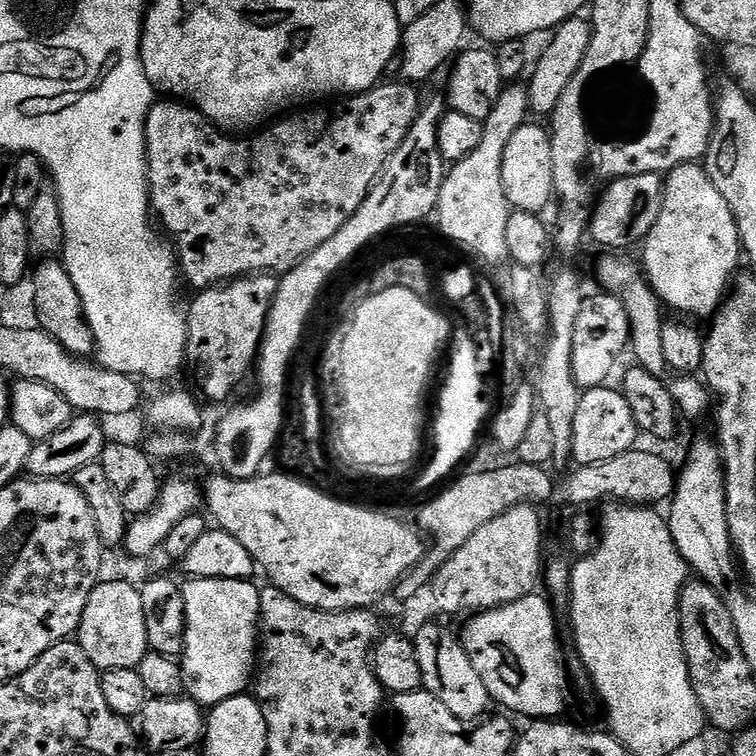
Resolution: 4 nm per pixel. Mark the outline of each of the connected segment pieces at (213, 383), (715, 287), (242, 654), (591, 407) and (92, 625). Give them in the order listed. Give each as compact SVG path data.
M257 274L254 276L240 276L237 280L230 280L223 284L213 284L195 293L192 305L187 305L188 317L188 351L187 359L192 360L204 371L200 380L200 388L204 396L214 403L220 404L228 400L244 384L244 379L251 377L257 356L260 354L260 343L264 337L264 327L270 306L274 302L277 277L272 274Z
M699 163L683 164L667 173L663 186L656 225L642 241L642 271L665 309L673 308L673 313L684 318L711 318L723 304L742 264L734 214Z
M192 578L187 583L183 585L184 601L186 602L186 642L184 643L184 655L182 657L184 692L187 699L194 700L201 706L211 706L226 702L226 698L245 695L253 683L254 673L258 668L258 625L260 622L261 589L259 587L255 588L255 583L252 580L197 580Z
M612 386L581 391L572 443L572 460L577 465L610 462L610 458L618 458L618 454L631 452L637 447L636 436L638 429L634 414L630 414L630 405L626 403L623 391L616 389L615 392Z
M108 580L96 585L86 602L86 610L82 610L82 622L78 629L78 642L82 650L86 650L86 658L94 662L101 673L123 668L139 669L142 658L150 651L146 638L146 610L142 606L142 594L134 583L127 584L124 580Z

